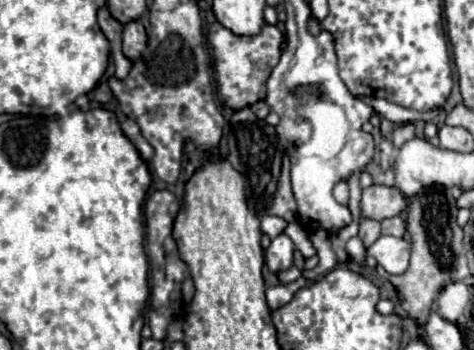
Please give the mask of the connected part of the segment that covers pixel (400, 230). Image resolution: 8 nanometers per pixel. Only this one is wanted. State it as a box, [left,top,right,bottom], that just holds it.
[382,217,406,237]

